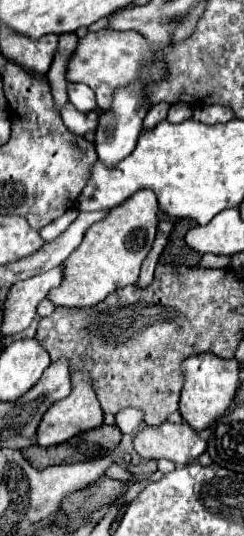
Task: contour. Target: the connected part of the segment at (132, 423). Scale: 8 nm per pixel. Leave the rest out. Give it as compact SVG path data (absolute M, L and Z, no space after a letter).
M133 407L121 409L121 411L115 415L115 421L117 421L117 427L119 427L123 433L135 433L135 431L139 431L139 429L145 425L141 411L139 411L139 409L133 409Z

